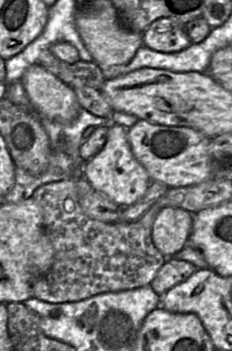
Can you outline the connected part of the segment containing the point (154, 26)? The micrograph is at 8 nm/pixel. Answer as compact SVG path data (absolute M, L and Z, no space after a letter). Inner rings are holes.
M171 18L153 21L143 32L143 46L162 53L174 53L189 47L192 42L180 25Z

